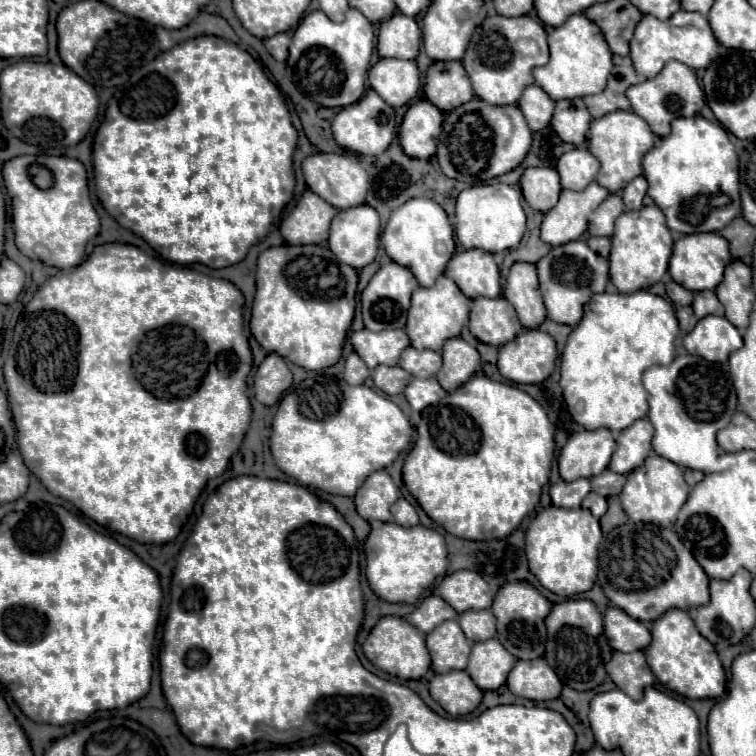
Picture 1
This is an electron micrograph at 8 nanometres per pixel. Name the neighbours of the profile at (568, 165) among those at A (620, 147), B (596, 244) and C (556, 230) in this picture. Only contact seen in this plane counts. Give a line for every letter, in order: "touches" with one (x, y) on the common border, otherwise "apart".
A: touches (597, 160)
B: apart
C: touches (578, 191)

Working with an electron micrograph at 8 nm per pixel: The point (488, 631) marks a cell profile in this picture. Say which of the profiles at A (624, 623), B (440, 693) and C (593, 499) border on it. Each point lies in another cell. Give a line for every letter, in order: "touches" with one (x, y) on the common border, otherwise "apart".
A: apart
B: apart
C: apart

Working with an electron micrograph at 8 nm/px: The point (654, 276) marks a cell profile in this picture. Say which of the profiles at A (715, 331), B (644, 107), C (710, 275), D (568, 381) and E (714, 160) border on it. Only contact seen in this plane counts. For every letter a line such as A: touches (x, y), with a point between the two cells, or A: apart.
A: apart
B: apart
C: touches (669, 258)
D: touches (629, 292)
E: touches (664, 217)

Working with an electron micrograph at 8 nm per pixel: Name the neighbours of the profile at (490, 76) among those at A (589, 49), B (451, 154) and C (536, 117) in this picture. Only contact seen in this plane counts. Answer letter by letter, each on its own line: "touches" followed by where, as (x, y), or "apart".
A: touches (547, 60)
B: touches (493, 104)
C: touches (522, 92)

